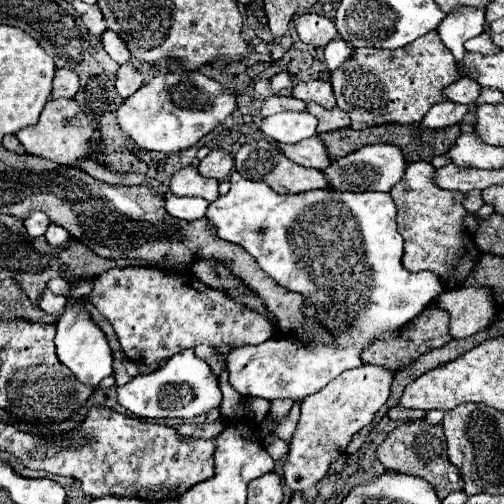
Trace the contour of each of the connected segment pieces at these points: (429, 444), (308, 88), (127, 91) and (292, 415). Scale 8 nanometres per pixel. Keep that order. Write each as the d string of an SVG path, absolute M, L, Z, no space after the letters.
M425 420L403 422L395 430L391 430L387 438L377 446L377 460L387 470L407 472L427 480L435 488L439 500L443 500L453 490L463 490L463 480L459 470L447 460L447 444L445 444L443 428L425 424Z
M307 80L295 82L293 96L303 102L317 102L323 108L335 108L335 96L329 80Z
M123 64L117 70L115 86L117 86L117 92L121 98L127 98L133 92L137 92L141 88L141 84L143 84L143 76L139 74L139 70L133 64Z
M295 402L293 408L291 408L291 412L287 414L287 418L273 428L273 434L277 434L277 436L279 436L281 440L285 440L285 442L291 442L293 432L295 432L295 428L297 428L297 420L299 420L299 404Z

